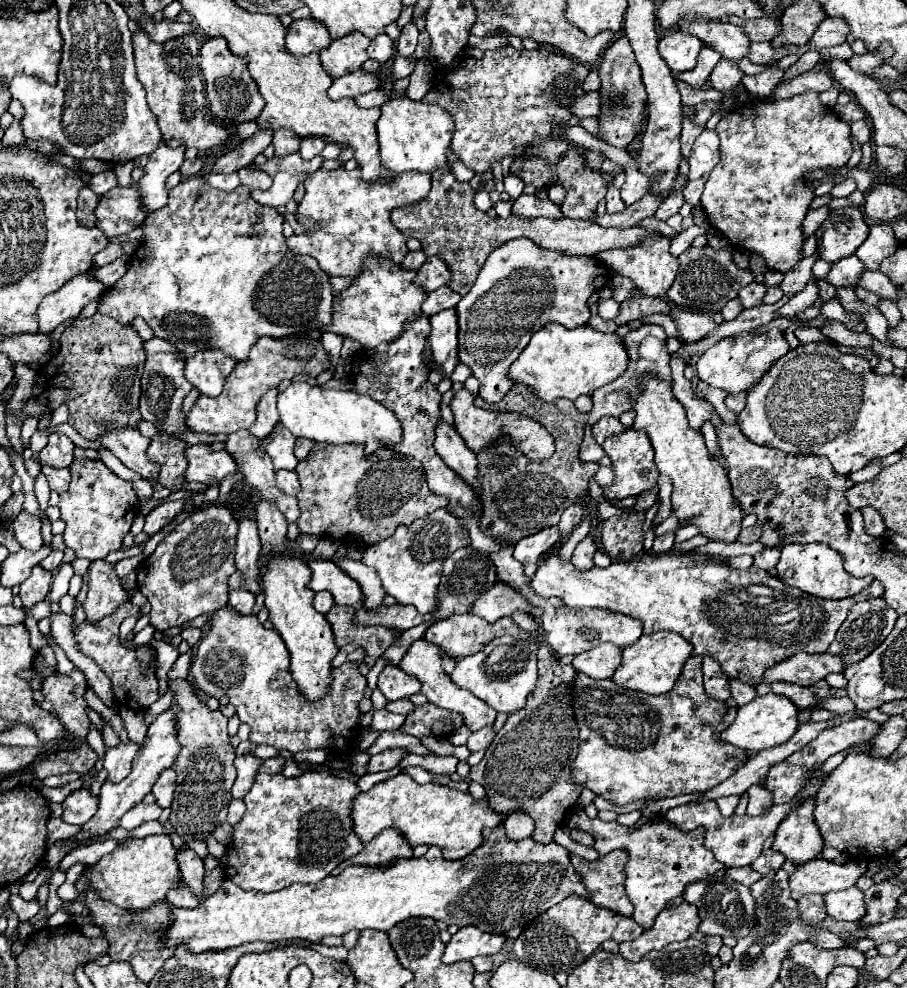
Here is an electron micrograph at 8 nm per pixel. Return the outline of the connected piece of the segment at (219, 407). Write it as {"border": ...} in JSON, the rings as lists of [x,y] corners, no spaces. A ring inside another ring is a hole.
{"border":[[[311,330],[300,336],[288,336],[284,340],[262,336],[250,350],[250,356],[246,362],[238,362],[232,370],[232,376],[228,376],[224,390],[216,398],[200,396],[192,410],[188,412],[186,424],[192,432],[208,432],[208,434],[232,434],[238,430],[246,430],[256,420],[256,406],[260,398],[276,388],[282,380],[292,380],[298,374],[308,374],[310,378],[316,378],[318,374],[330,370],[330,356],[322,346],[321,332]]]}

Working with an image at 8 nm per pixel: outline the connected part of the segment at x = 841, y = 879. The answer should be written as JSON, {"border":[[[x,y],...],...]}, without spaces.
{"border":[[[814,858],[810,862],[798,864],[794,874],[790,874],[790,896],[798,900],[804,894],[826,894],[836,890],[846,890],[856,884],[856,880],[866,872],[866,862],[860,858],[848,864],[836,864],[824,858]]]}

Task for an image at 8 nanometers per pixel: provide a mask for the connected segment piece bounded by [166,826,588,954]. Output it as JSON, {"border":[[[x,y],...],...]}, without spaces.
{"border":[[[504,826],[492,828],[484,832],[484,844],[480,850],[472,852],[464,860],[448,862],[442,858],[436,846],[428,848],[422,858],[398,858],[388,866],[348,866],[338,876],[326,876],[320,884],[292,884],[284,890],[262,894],[262,892],[246,892],[232,884],[232,880],[224,880],[218,892],[206,898],[192,910],[174,908],[172,906],[172,924],[166,932],[166,944],[178,946],[186,944],[192,952],[206,950],[228,950],[246,942],[284,942],[290,938],[302,938],[310,942],[322,942],[324,936],[344,936],[350,930],[382,930],[388,932],[396,924],[408,918],[432,918],[442,920],[446,924],[456,926],[476,926],[484,932],[500,932],[506,938],[518,938],[518,926],[530,922],[530,918],[540,916],[544,910],[562,902],[564,898],[580,894],[588,898],[588,890],[580,878],[580,874],[570,864],[570,854],[566,848],[558,844],[536,844],[530,838],[512,842],[504,834]]]}

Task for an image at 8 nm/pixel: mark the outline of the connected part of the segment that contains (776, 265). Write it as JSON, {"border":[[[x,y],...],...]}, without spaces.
{"border":[[[808,90],[784,100],[754,100],[722,116],[716,126],[716,134],[720,136],[720,162],[714,166],[710,178],[706,180],[702,208],[706,210],[706,216],[710,218],[708,222],[714,230],[724,234],[734,246],[762,256],[770,270],[786,272],[802,258],[802,220],[814,198],[814,190],[804,186],[804,174],[808,170],[826,166],[842,168],[854,152],[850,142],[850,126],[842,122],[832,110],[828,110],[818,96],[820,94],[816,90]]]}

